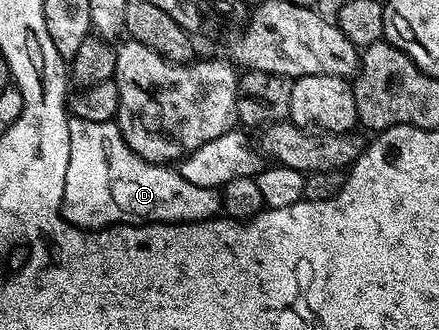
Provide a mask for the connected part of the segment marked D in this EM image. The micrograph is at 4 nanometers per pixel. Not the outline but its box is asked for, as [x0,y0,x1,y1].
[61,117,223,230]

